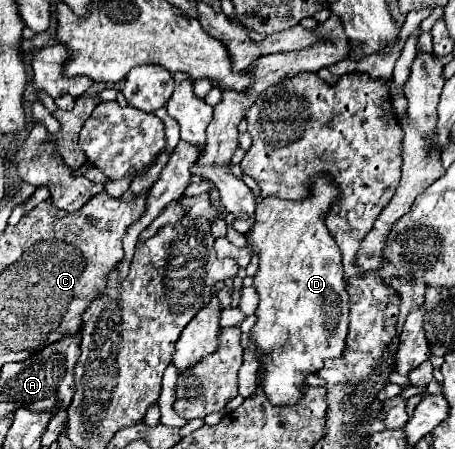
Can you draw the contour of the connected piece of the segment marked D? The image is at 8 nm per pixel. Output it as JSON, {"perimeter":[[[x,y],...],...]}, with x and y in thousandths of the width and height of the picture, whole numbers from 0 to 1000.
{"perimeter":[[[723,392],[688,396],[688,428],[670,445],[613,445],[609,437],[578,441],[560,468],[560,499],[538,521],[547,548],[569,557],[569,601],[560,610],[556,641],[569,655],[569,682],[560,690],[565,717],[552,731],[547,757],[560,771],[569,802],[569,860],[596,900],[648,904],[666,873],[670,842],[705,824],[719,797],[749,797],[758,784],[758,753],[767,744],[767,655],[754,624],[749,561],[732,526],[714,503],[714,477],[745,423]]]}

